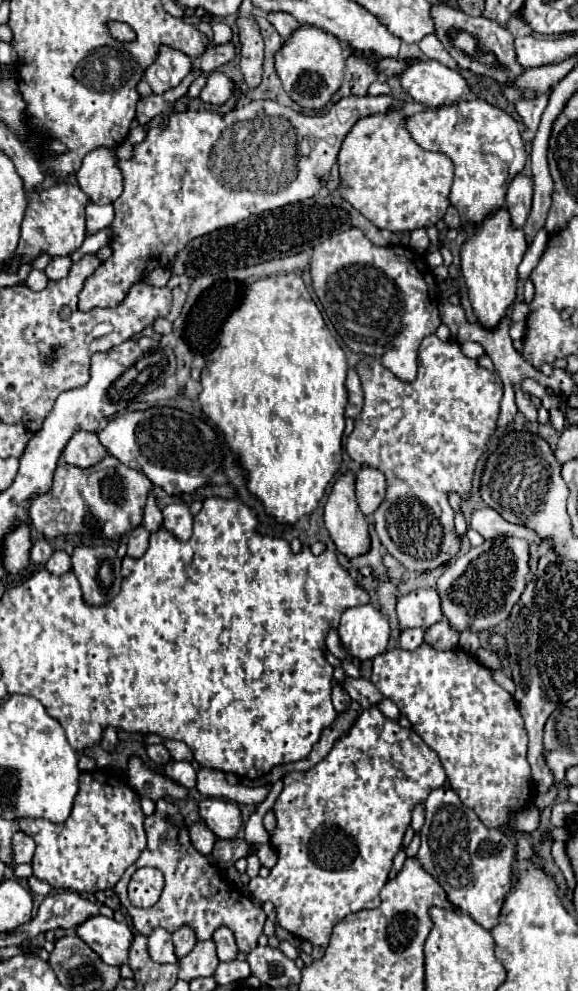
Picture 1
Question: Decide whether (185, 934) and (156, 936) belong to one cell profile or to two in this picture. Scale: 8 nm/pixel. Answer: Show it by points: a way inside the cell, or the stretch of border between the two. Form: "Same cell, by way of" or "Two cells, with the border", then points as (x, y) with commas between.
Two cells, with the border (172, 934), (174, 952), (178, 960)

